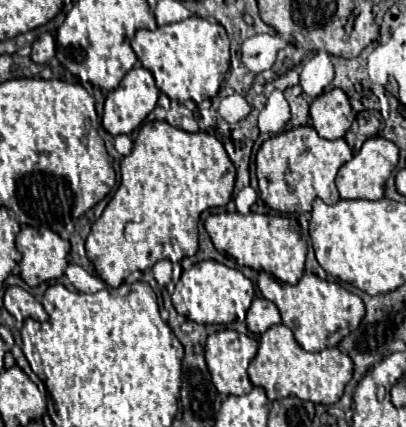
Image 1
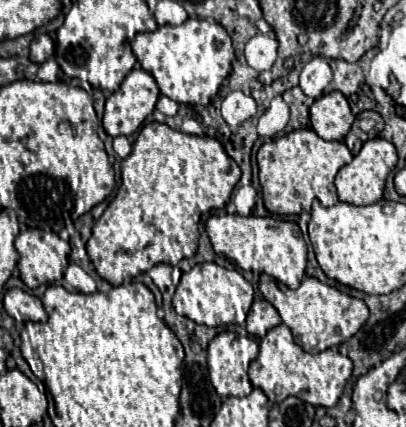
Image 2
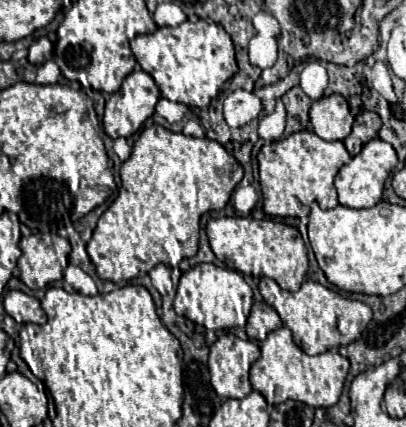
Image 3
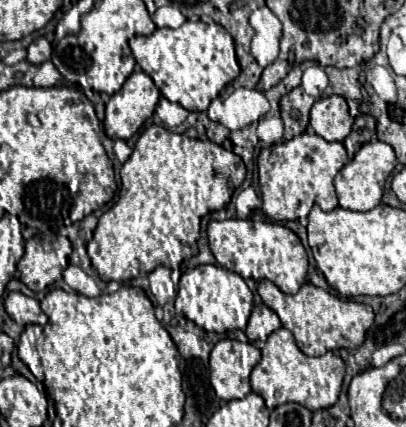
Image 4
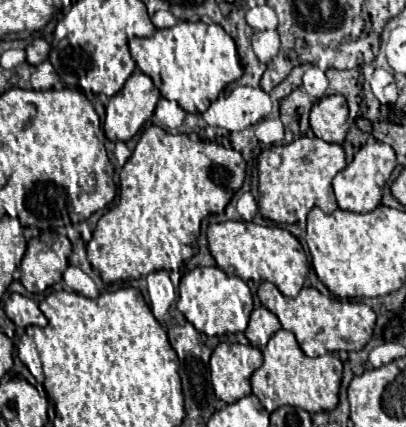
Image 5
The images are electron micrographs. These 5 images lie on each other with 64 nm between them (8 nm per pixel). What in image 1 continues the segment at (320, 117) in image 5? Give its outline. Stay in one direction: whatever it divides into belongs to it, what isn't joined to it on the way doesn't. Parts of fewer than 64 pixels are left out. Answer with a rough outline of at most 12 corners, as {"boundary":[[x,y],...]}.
{"boundary":[[334,88],[310,104],[322,138],[348,132],[356,114],[346,92]]}

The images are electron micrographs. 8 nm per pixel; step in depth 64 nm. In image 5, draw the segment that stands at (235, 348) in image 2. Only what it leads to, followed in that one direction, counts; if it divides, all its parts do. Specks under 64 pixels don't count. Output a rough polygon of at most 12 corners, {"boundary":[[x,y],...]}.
{"boundary":[[218,344],[210,358],[216,396],[250,394],[262,352],[250,344]]}

